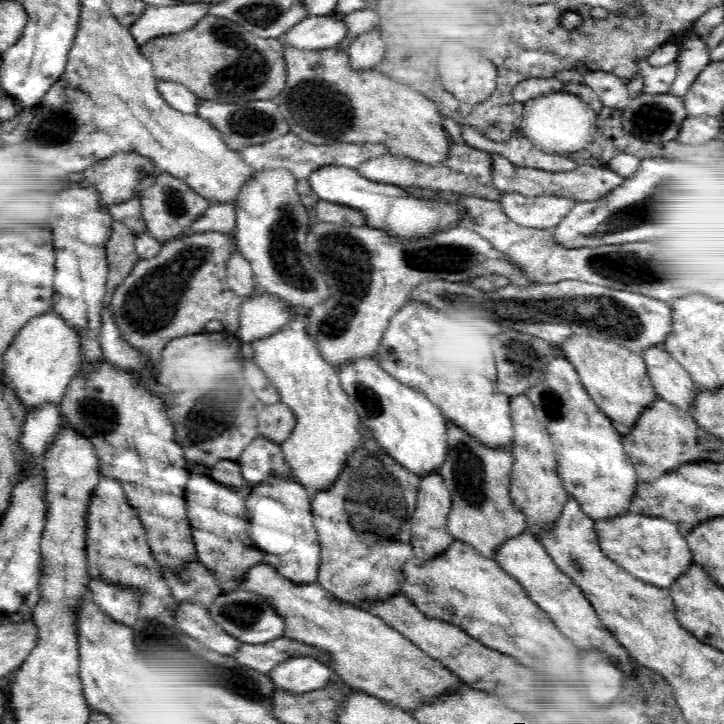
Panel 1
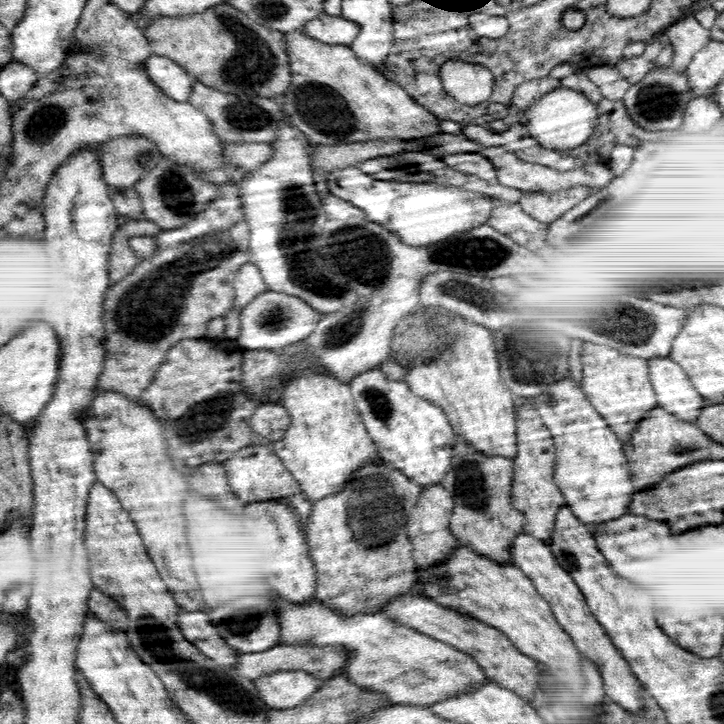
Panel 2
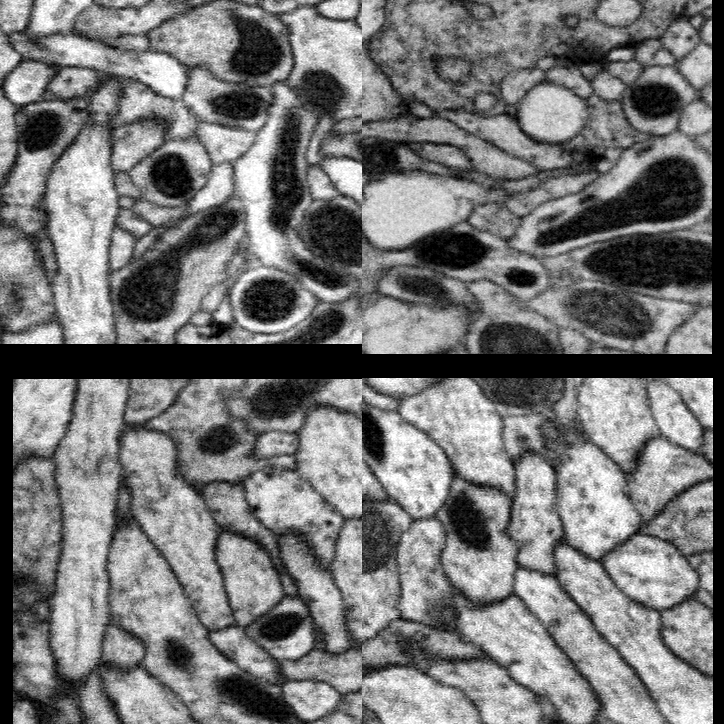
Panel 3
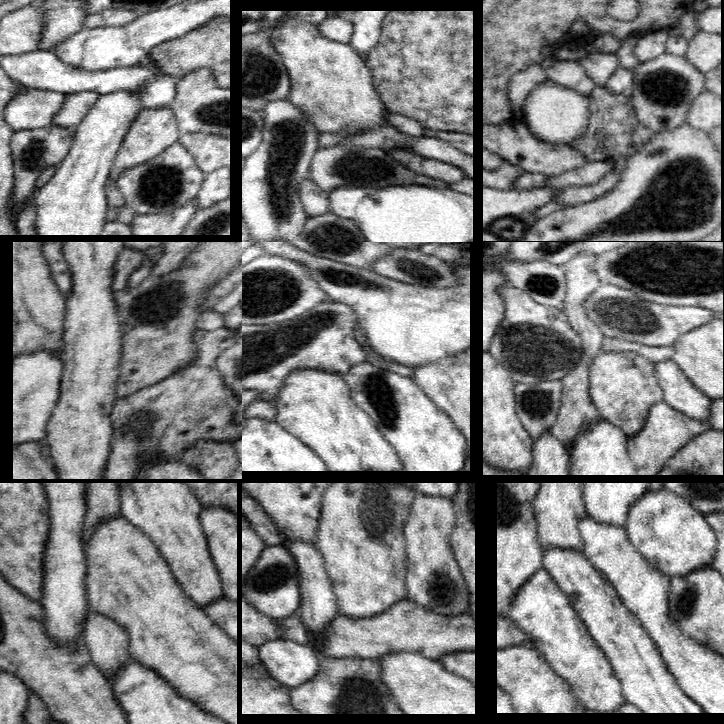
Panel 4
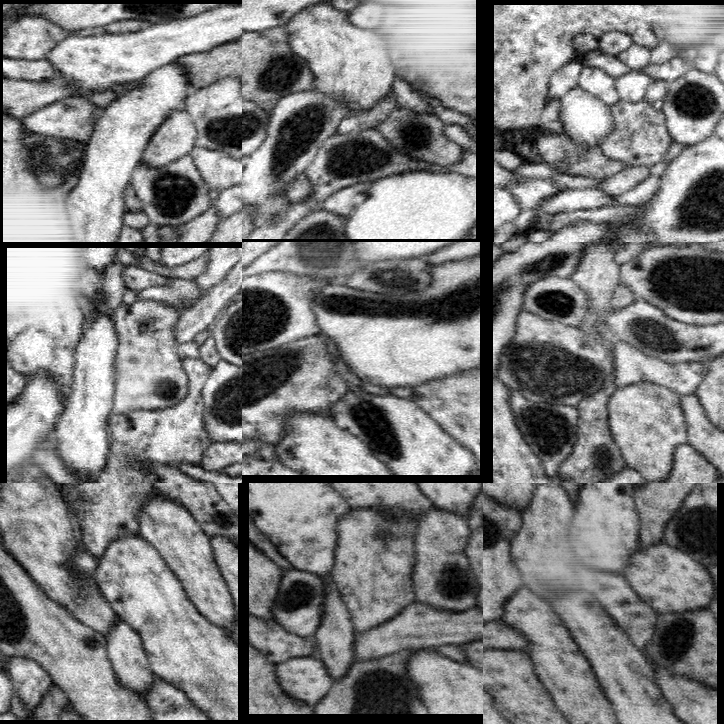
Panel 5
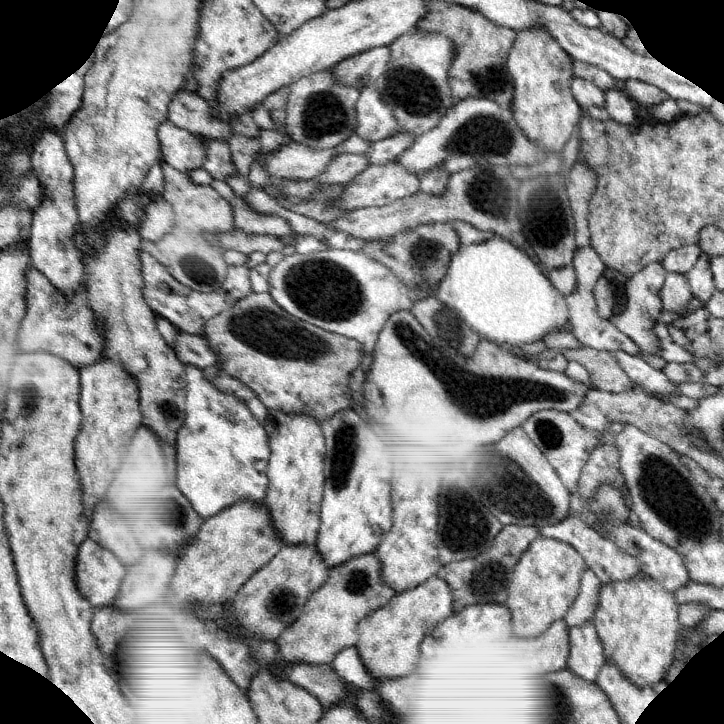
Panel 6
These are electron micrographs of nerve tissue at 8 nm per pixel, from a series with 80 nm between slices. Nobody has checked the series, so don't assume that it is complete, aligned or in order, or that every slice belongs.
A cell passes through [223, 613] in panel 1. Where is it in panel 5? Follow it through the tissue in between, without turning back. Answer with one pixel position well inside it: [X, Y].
[298, 608]

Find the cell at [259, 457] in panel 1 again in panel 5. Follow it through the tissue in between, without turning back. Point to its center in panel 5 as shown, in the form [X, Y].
[293, 507]

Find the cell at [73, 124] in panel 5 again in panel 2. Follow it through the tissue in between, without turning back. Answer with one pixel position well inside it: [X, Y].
[14, 81]

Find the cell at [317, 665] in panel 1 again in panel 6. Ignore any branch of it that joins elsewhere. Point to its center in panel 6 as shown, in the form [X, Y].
[100, 576]

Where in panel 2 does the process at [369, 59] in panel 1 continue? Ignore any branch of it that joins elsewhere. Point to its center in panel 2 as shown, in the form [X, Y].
[373, 14]

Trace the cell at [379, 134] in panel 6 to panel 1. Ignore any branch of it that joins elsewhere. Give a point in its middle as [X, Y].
[290, 153]

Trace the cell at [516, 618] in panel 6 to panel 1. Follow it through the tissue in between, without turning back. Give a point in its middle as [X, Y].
[617, 380]

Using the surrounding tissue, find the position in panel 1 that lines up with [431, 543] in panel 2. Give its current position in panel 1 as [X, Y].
[430, 551]

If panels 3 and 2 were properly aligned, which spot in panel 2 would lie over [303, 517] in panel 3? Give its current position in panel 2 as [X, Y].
[282, 502]

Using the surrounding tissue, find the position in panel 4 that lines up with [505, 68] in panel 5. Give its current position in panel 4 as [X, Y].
[463, 81]

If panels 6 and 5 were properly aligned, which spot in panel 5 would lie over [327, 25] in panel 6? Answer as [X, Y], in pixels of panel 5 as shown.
[121, 116]

